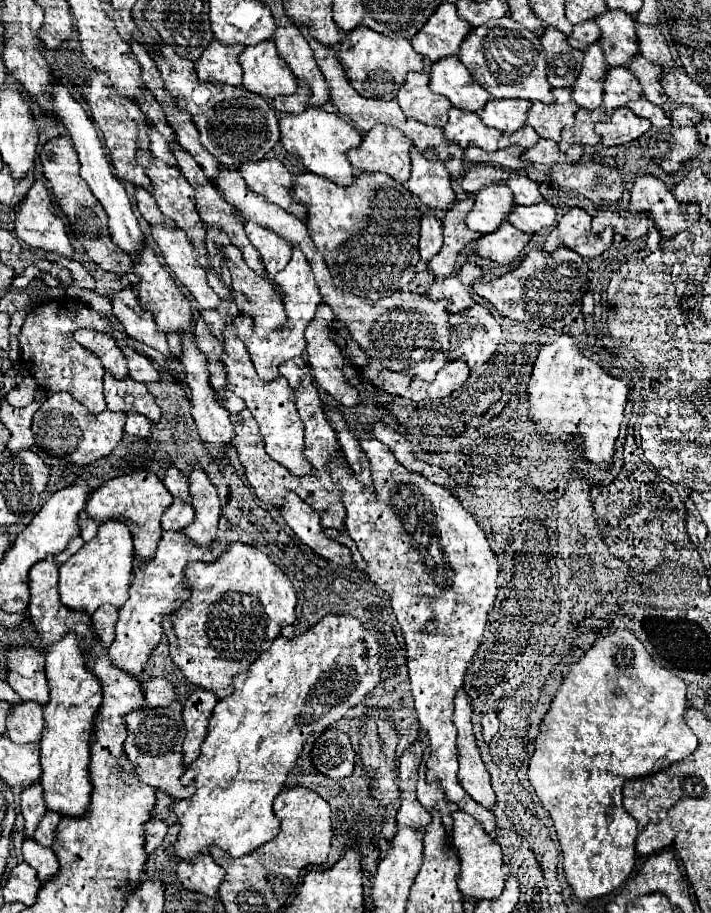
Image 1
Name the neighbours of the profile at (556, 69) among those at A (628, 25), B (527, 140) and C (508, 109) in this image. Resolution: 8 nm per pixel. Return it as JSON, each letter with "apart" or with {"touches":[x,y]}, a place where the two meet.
{"A":"apart","B":"apart","C":"apart"}

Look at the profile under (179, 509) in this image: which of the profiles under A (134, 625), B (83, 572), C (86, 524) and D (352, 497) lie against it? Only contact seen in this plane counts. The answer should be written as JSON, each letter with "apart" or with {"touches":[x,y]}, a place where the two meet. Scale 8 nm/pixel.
{"A":{"touches":[172,529]},"B":"apart","C":"apart","D":"apart"}

